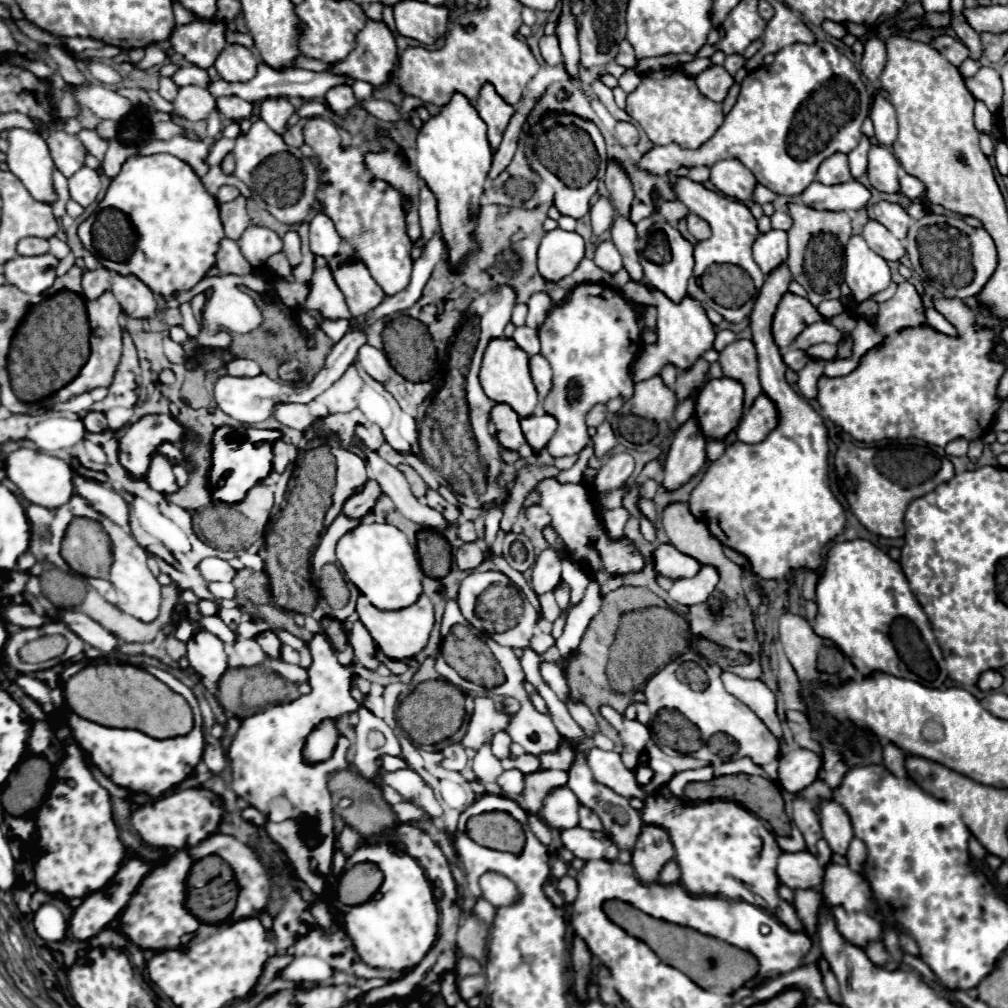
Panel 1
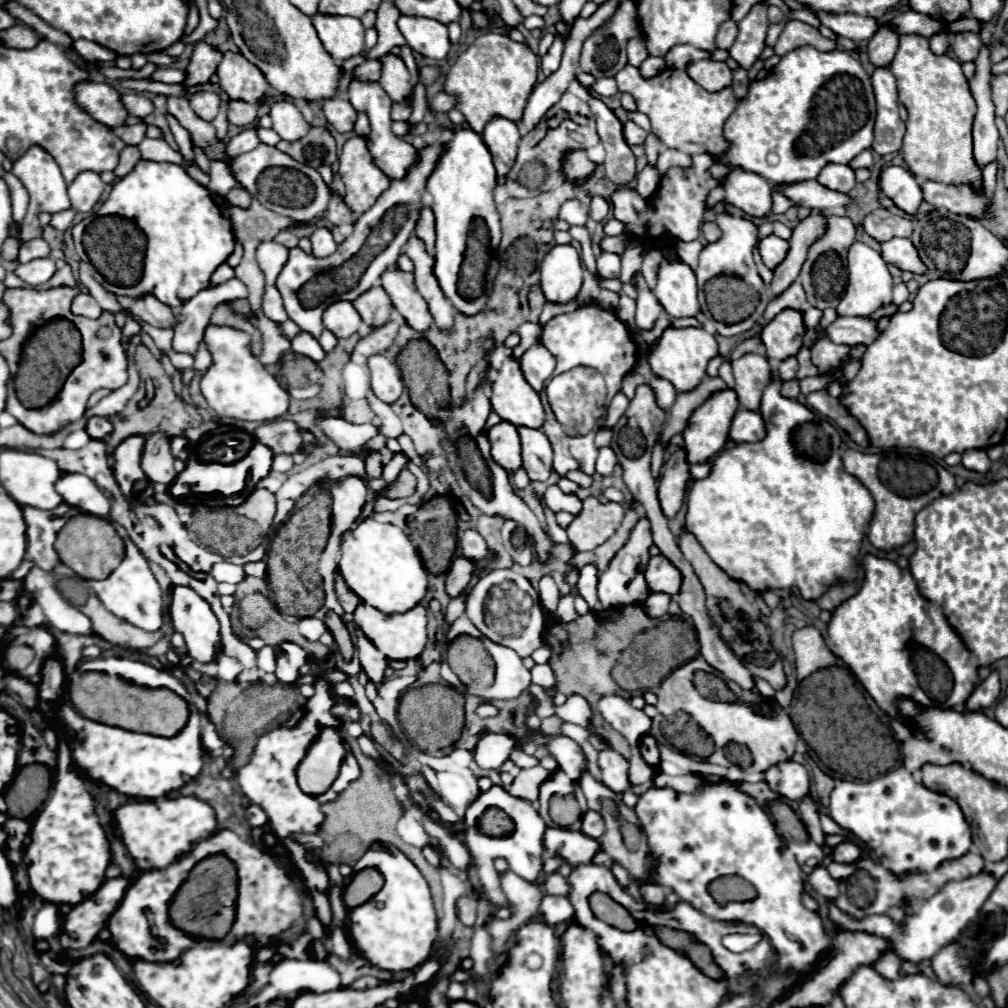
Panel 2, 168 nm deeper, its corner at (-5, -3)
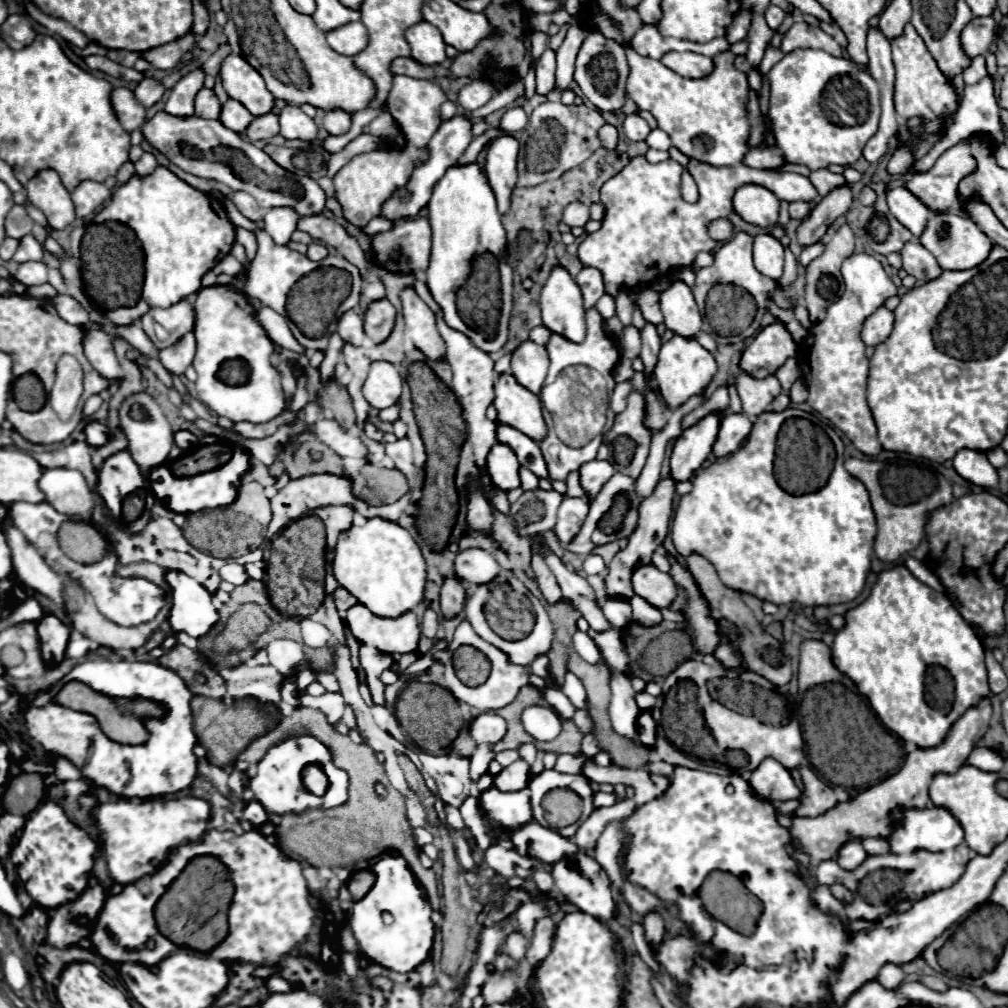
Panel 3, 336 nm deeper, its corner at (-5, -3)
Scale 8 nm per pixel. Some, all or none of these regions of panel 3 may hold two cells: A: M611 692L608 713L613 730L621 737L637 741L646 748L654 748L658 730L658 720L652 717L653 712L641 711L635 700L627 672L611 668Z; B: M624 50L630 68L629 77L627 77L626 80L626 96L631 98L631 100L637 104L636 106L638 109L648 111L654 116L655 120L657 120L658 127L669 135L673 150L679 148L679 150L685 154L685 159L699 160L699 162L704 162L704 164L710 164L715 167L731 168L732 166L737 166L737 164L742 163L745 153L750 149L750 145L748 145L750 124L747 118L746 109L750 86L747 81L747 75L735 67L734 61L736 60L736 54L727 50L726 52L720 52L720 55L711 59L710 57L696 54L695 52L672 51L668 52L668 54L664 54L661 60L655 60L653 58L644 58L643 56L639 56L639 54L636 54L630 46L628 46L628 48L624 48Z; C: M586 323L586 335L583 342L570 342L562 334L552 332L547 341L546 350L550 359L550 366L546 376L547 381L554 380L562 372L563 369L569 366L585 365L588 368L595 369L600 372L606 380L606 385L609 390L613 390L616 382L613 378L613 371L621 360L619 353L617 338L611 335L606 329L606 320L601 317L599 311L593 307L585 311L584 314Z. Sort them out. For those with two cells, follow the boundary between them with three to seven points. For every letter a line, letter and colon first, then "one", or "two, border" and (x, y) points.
A: two, border (641, 711), (636, 719), (636, 740)
B: two, border (714, 59), (712, 70), (704, 77), (698, 78), (685, 77), (664, 65), (661, 60)
C: one

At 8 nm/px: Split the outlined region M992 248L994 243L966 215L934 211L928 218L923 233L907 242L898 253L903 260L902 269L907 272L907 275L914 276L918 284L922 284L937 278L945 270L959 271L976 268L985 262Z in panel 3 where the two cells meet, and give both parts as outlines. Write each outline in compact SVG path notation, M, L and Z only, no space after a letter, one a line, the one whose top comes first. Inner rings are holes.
M934 211L928 218L923 233L917 241L935 256L942 270L970 270L985 262L994 243L979 229L979 226L969 220L966 215L952 214L948 211Z
M917 238L907 242L898 253L901 254L901 260L903 260L902 269L907 272L907 275L914 276L918 284L933 280L944 272L935 256L926 250Z

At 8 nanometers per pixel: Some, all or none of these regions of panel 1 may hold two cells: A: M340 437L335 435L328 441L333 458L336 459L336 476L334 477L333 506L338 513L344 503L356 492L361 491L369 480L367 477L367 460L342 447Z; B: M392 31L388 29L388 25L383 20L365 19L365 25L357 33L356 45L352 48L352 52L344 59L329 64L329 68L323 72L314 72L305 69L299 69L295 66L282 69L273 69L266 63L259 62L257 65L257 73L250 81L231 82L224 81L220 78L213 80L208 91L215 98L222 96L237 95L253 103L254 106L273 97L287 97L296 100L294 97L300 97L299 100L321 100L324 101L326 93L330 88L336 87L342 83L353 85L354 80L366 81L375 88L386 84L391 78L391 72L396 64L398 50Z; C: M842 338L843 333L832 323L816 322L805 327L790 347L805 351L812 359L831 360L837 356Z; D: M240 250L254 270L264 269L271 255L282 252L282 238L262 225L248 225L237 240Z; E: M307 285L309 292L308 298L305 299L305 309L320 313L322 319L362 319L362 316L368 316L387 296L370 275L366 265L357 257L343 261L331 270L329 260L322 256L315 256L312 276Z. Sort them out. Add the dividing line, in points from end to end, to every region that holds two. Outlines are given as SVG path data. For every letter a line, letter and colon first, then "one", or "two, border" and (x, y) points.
A: one
B: two, border (326, 71), (349, 77), (353, 80)
C: two, border (837, 346), (832, 343), (817, 343), (812, 344), (805, 352)
D: one
E: two, border (333, 270), (333, 281), (343, 294), (345, 304), (352, 317)

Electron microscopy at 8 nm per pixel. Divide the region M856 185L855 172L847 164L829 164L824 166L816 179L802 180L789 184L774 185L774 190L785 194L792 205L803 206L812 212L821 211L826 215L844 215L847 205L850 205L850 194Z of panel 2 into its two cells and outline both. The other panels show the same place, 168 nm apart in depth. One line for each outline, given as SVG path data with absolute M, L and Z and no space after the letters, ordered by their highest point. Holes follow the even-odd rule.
M829 164L817 175L817 182L829 190L850 194L856 185L855 172L847 164Z
M817 179L802 180L789 184L774 185L774 190L785 194L792 205L803 206L812 212L821 211L826 215L844 215L850 196L825 188Z

